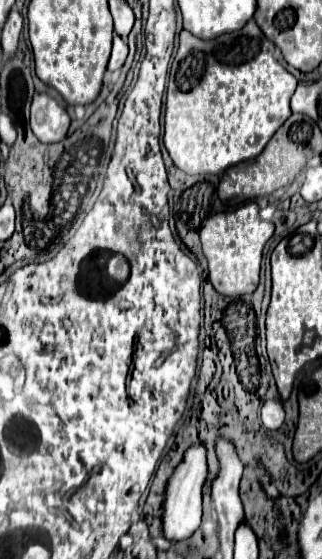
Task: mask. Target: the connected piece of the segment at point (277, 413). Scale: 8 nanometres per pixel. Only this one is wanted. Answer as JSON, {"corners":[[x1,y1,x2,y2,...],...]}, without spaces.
{"corners":[[266,401,262,407,262,423,266,429,274,431,280,429,280,425,284,423,284,409,278,401]]}

